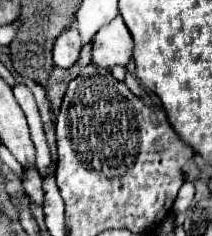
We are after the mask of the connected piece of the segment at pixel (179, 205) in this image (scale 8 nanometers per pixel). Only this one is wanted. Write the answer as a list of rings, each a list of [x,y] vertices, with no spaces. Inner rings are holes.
[[[186,181],[182,185],[182,189],[180,189],[180,193],[178,193],[178,199],[174,203],[174,211],[176,213],[186,211],[190,207],[190,203],[192,203],[192,197],[194,197],[194,183],[192,181]]]

